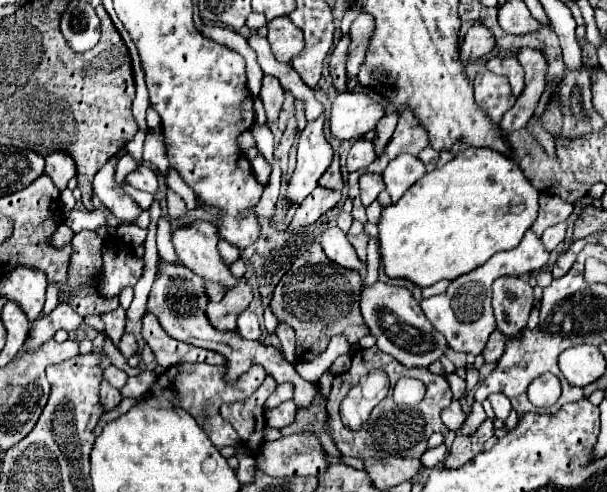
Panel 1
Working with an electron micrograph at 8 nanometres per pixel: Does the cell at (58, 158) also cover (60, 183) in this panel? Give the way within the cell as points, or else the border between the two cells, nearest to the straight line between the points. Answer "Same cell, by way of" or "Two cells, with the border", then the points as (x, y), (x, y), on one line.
Same cell, by way of (60, 171)

